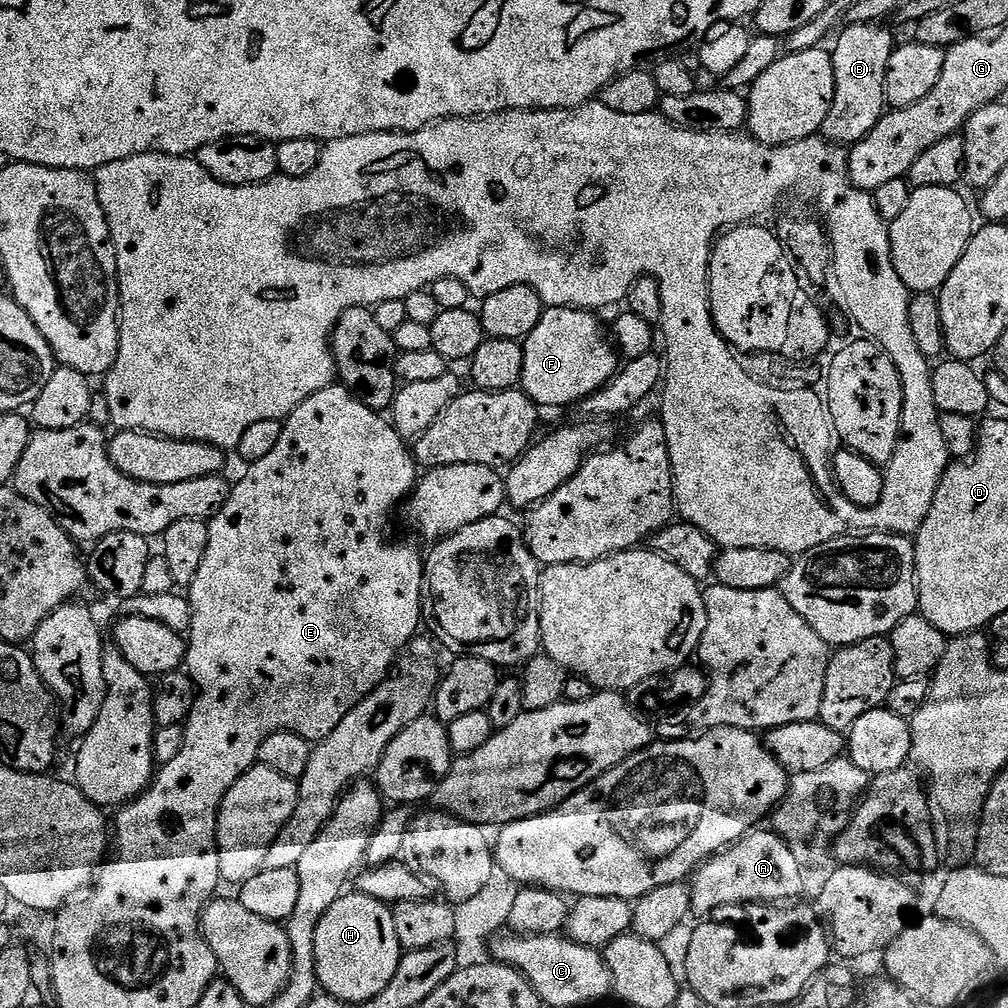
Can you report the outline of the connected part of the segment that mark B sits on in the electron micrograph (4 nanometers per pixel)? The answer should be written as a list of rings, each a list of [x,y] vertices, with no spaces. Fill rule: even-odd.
[[[879,23],[848,24],[835,37],[836,48],[833,47],[831,53],[836,89],[830,114],[822,129],[823,139],[841,146],[857,144],[886,115],[886,70],[890,66],[894,41],[882,27]]]

